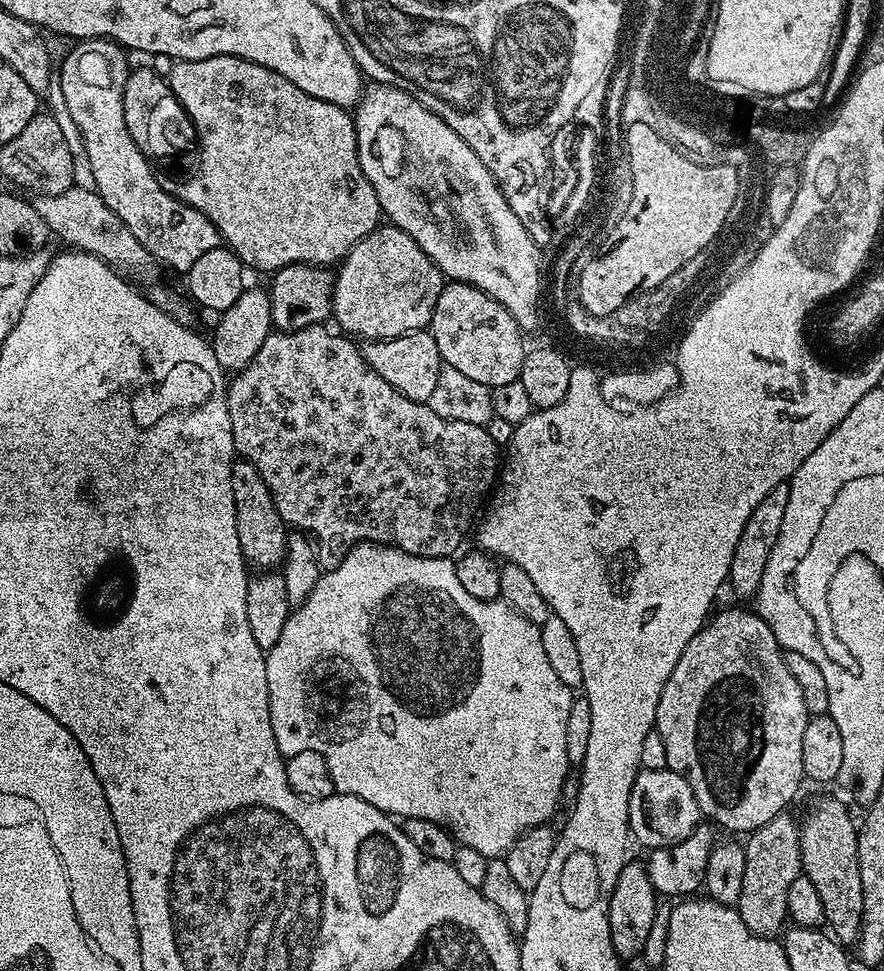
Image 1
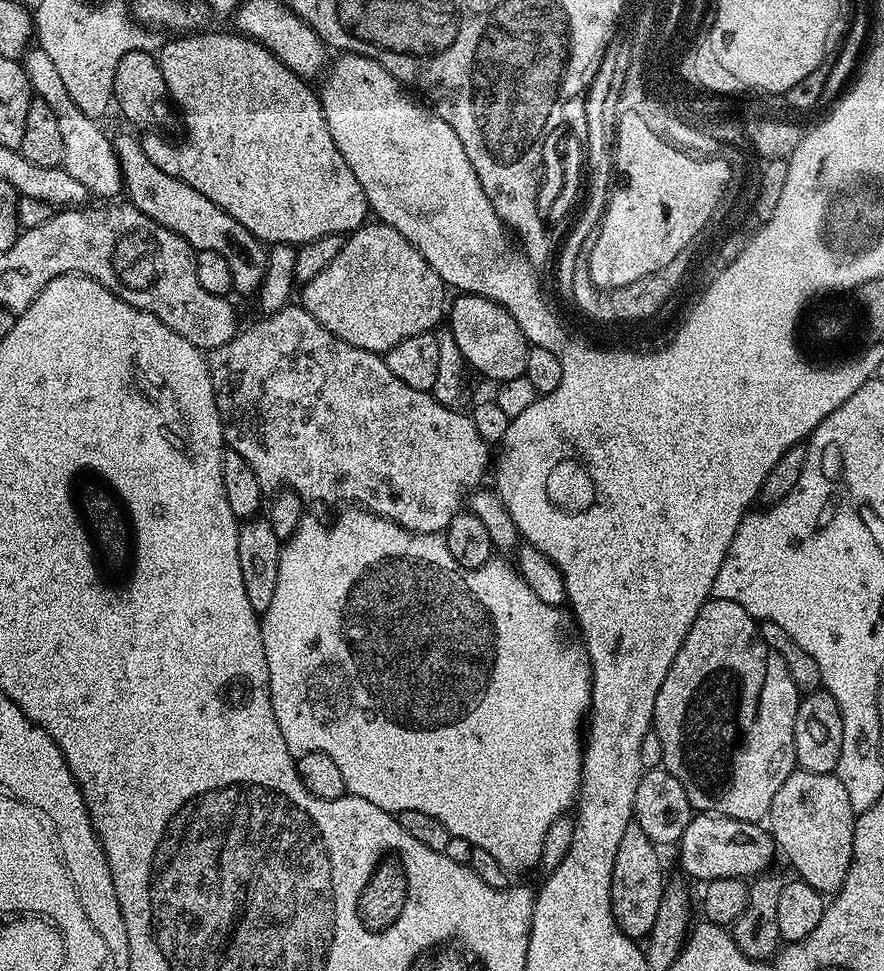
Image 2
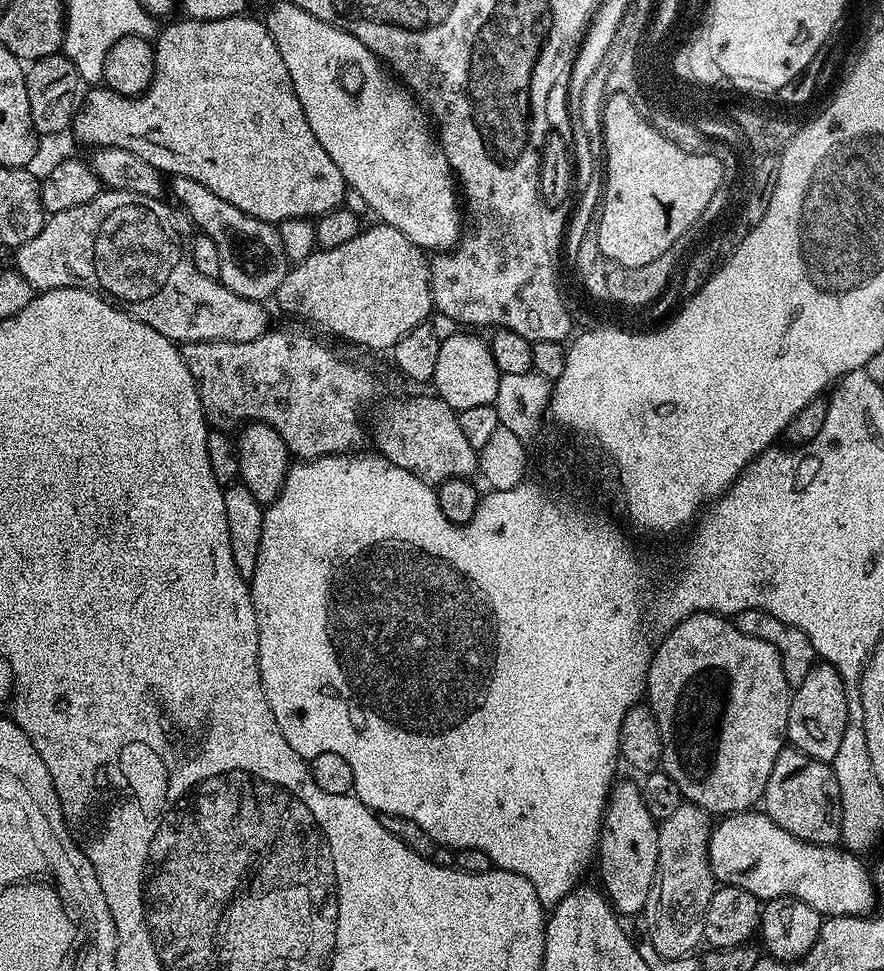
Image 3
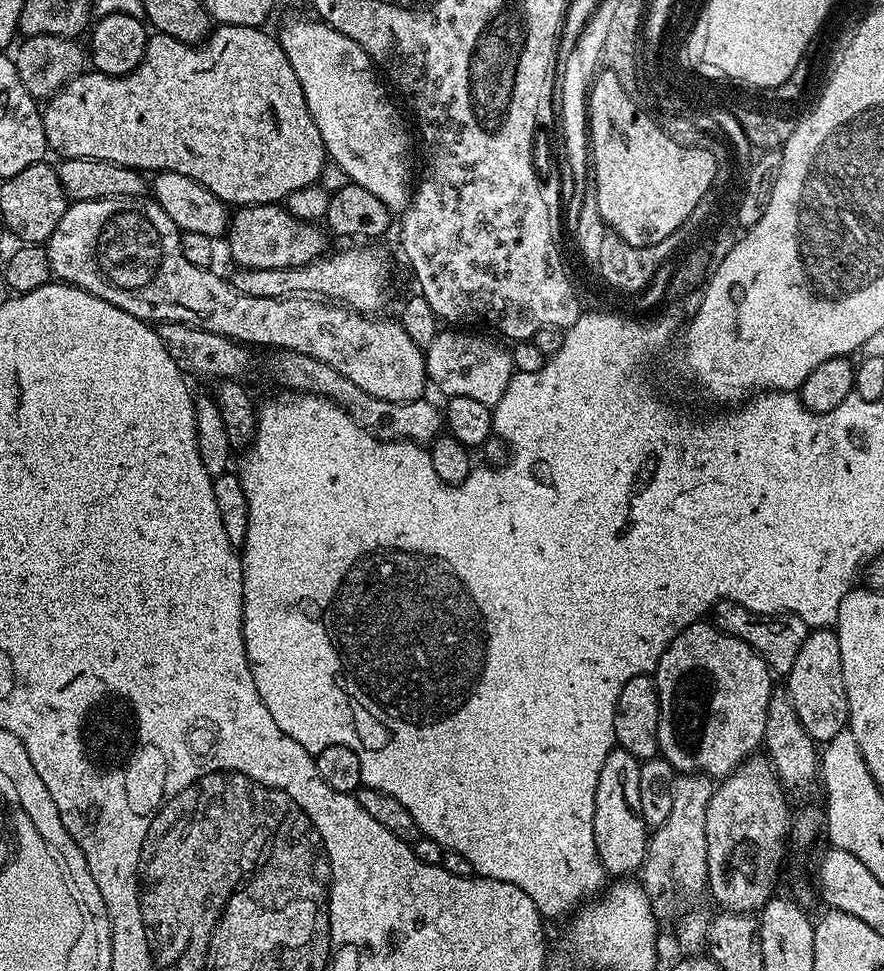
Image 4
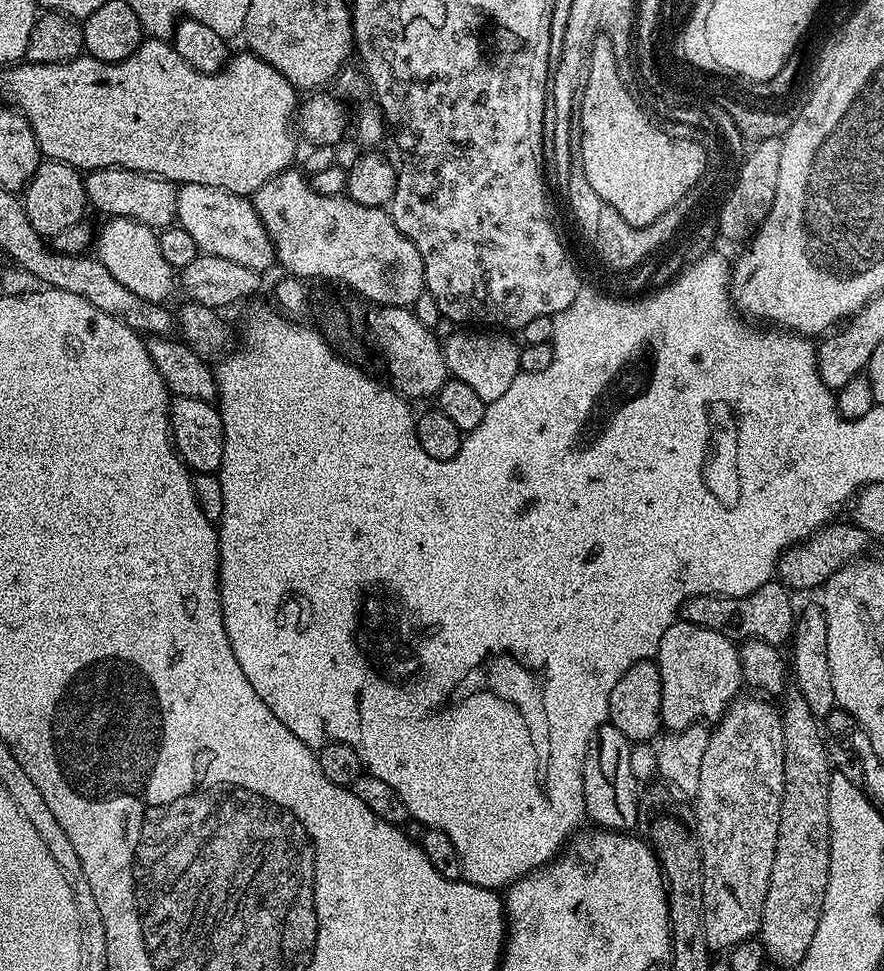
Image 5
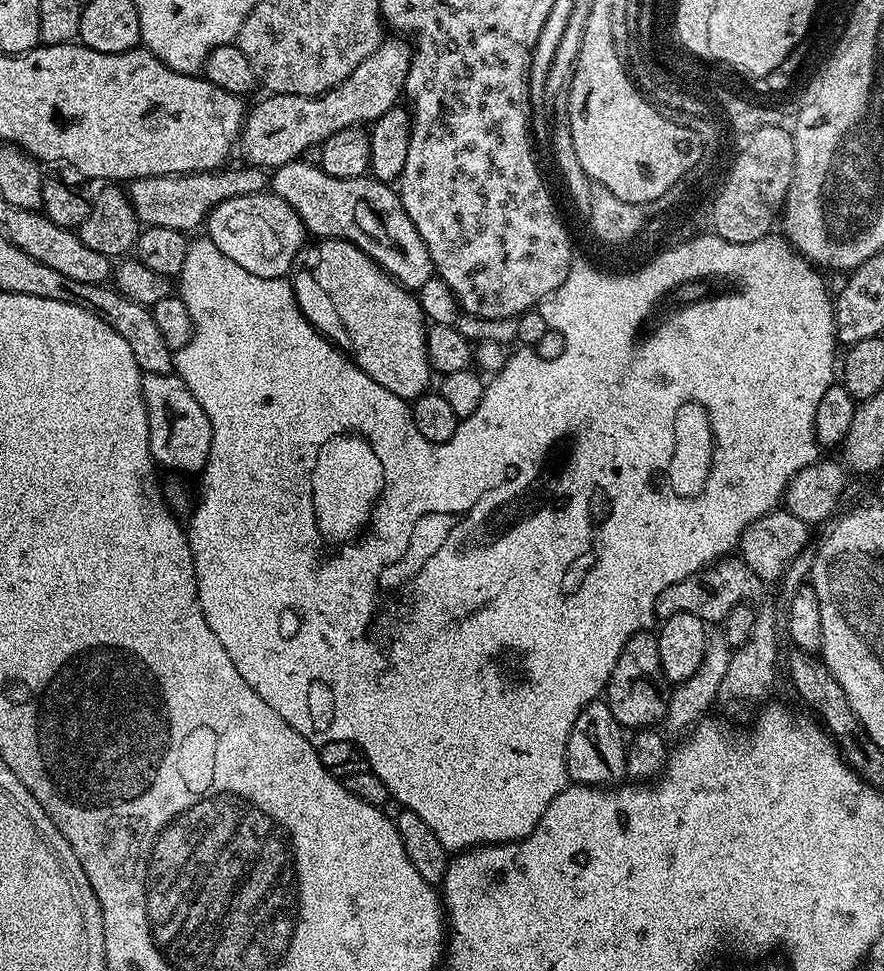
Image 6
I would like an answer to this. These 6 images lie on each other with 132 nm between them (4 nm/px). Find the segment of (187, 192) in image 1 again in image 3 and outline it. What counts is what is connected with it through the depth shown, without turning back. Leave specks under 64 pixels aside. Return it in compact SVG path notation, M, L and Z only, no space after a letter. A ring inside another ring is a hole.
M239 14L239 15L236 15L236 16L232 16L232 17L226 17L226 18L222 18L222 19L221 19L221 20L195 20L195 19L191 19L191 18L181 18L181 19L182 19L182 20L176 20L176 19L173 19L173 20L172 20L172 21L171 21L171 22L168 22L168 23L172 23L172 22L173 22L173 24L168 24L168 25L166 25L166 26L165 26L165 28L164 28L164 25L163 25L163 27L161 27L161 28L160 28L160 29L159 29L159 32L158 32L158 35L157 35L157 36L156 36L156 37L155 37L155 40L154 40L154 47L155 47L155 49L156 49L156 69L155 69L155 70L154 70L154 78L153 78L153 79L152 79L152 81L151 81L151 82L150 82L150 86L149 86L149 87L148 87L148 88L147 88L147 89L146 89L146 91L145 91L145 92L144 92L144 93L142 93L142 94L141 94L141 96L123 96L123 95L122 95L122 94L118 94L118 93L117 93L117 92L115 92L115 91L114 91L114 90L110 90L110 89L109 89L109 88L108 88L108 87L107 87L107 86L96 86L96 87L93 87L93 88L92 88L92 89L91 89L91 90L93 90L93 92L92 92L92 93L90 93L90 94L89 94L89 96L88 96L88 101L86 101L86 102L85 102L85 104L84 104L84 101L83 101L83 103L81 103L81 104L80 104L80 105L79 105L79 107L77 107L77 108L76 108L76 109L75 109L75 112L74 112L74 115L73 115L73 118L72 118L72 122L71 122L71 125L70 125L70 132L71 132L71 135L73 135L73 134L74 134L74 135L76 135L76 136L77 136L77 138L78 138L78 139L80 139L80 140L81 140L81 142L82 142L82 143L84 143L84 144L89 144L89 146L90 146L90 147L89 147L89 149L92 149L92 150L95 150L95 149L98 149L98 148L117 148L117 149L118 149L118 150L130 150L130 154L138 154L138 158L142 158L142 159L143 159L143 160L145 160L145 161L146 161L146 162L150 162L150 166L154 166L154 167L155 167L155 168L157 168L157 170L158 170L158 171L159 171L159 172L161 172L161 173L162 173L162 174L167 174L167 175L168 175L168 176L169 176L169 177L173 177L173 176L181 176L181 177L182 177L182 178L190 178L190 179L191 179L191 180L193 180L193 181L194 181L194 182L198 182L198 183L200 183L200 184L201 184L201 185L202 185L202 186L206 186L206 190L210 190L210 194L218 194L218 198L222 198L222 199L223 199L223 200L225 200L225 201L226 201L226 202L230 202L230 206L238 206L238 210L242 210L242 214L246 214L246 215L247 215L247 216L253 216L253 217L254 217L254 218L258 218L258 219L259 219L259 220L265 220L265 221L266 221L266 222L267 222L267 223L268 223L268 224L274 224L274 225L278 225L278 224L280 224L280 223L282 223L282 221L284 221L284 220L289 220L289 219L290 219L290 218L302 218L302 219L303 219L303 220L307 220L307 219L309 219L309 218L319 218L319 217L322 217L322 216L324 216L324 215L325 215L325 214L326 214L326 213L327 213L327 212L332 212L332 211L334 211L334 210L335 210L335 209L336 209L336 208L338 208L338 207L341 207L341 205L343 205L343 204L344 204L344 203L345 203L345 200L344 200L344 192L345 192L345 193L346 193L346 185L345 185L345 183L344 183L344 179L343 179L343 178L342 178L342 170L338 170L338 166L334 166L334 158L330 158L330 154L326 154L326 150L322 150L322 142L318 142L318 138L314 138L314 130L310 130L310 122L306 122L306 114L305 114L305 113L304 113L304 111L303 111L303 110L302 110L302 102L298 102L298 94L294 94L294 82L293 82L293 81L292 81L292 79L291 79L291 78L290 78L290 70L286 70L286 62L282 62L282 54L278 54L278 46L274 46L274 38L270 38L270 30L266 30L266 26L265 26L265 25L264 25L264 22L263 22L263 19L260 19L260 18L257 18L257 17L256 17L256 20L255 20L255 18L254 18L254 17L252 17L252 16L246 16L246 15L247 15L247 14Z

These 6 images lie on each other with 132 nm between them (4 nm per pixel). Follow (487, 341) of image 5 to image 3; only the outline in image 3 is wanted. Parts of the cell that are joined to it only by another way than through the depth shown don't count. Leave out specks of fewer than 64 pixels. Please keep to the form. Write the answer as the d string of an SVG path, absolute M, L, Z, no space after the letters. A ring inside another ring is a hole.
M472 334L445 335L441 339L432 386L437 396L457 412L495 403L501 375L485 339L483 341Z

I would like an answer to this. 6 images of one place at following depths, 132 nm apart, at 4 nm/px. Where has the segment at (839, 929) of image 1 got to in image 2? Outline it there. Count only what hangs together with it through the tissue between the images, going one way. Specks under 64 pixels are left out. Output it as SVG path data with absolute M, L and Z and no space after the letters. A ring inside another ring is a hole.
M797 770L782 782L766 817L777 849L792 863L799 879L822 894L839 893L846 882L854 850L854 826L858 813L850 806L846 786L835 774Z

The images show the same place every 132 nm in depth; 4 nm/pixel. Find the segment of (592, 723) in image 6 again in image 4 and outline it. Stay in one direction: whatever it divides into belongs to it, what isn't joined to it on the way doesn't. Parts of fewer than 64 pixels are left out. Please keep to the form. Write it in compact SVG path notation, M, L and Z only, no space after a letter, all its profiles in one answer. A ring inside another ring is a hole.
M616 746L606 762L602 762L602 774L598 774L598 790L594 794L594 846L605 873L612 878L628 878L639 873L648 852L650 829L640 817L640 766L641 761L634 754Z

